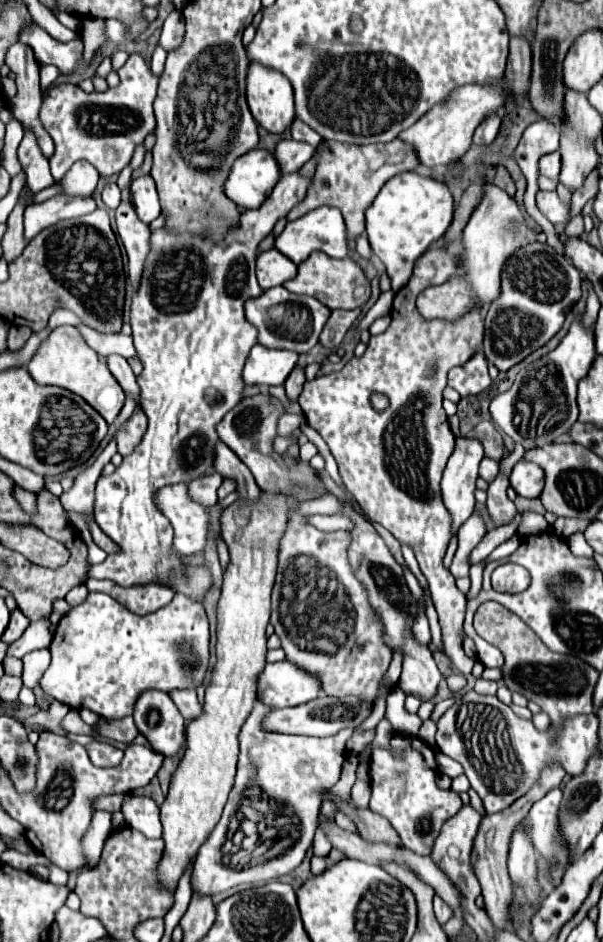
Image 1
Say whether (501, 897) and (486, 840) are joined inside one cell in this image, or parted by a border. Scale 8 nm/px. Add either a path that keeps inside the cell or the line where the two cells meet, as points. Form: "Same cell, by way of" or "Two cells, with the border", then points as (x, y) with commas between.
Same cell, by way of (494, 868)

